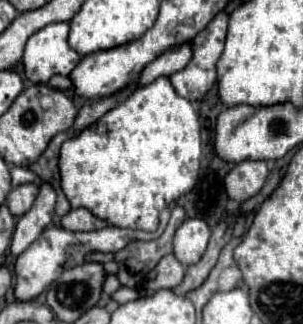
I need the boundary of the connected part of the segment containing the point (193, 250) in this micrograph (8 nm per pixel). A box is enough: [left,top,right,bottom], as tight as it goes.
[173,219,211,267]

